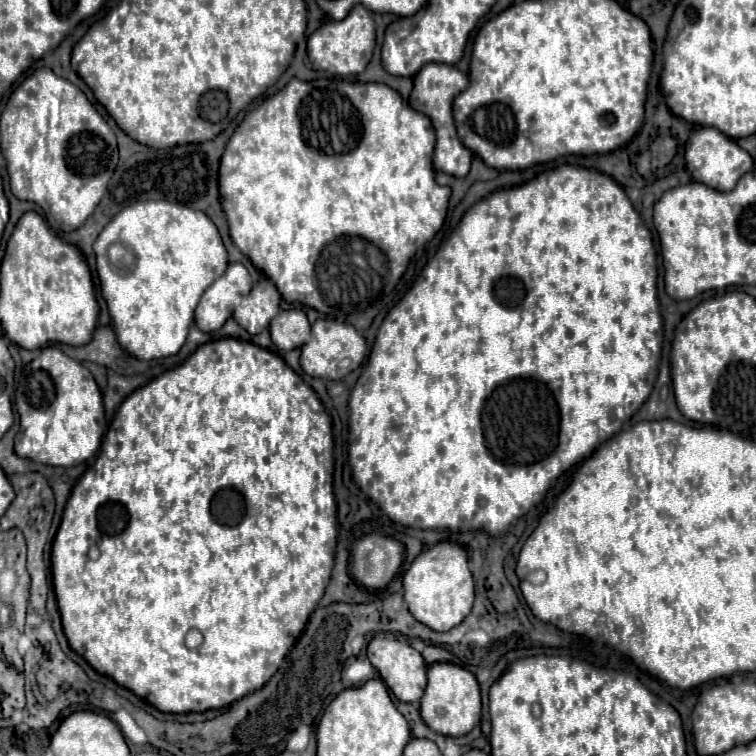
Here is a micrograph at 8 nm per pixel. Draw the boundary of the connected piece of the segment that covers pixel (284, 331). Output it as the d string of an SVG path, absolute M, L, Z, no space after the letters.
M282 310L270 322L270 336L276 348L288 352L310 340L310 322L302 310Z

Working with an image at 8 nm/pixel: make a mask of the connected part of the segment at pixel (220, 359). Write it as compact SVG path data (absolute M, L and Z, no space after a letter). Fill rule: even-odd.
M222 338L202 344L182 366L132 392L118 408L98 458L78 478L52 546L52 584L70 648L96 672L110 676L118 686L132 690L162 712L218 710L260 690L280 668L330 582L338 536L332 492L332 446L330 416L318 394L280 356L252 342ZM192 628L204 636L198 650L184 646L184 636Z

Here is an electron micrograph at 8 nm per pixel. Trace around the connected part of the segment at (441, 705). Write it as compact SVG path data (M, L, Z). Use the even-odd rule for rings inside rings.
M436 662L428 666L428 686L420 702L420 714L434 732L444 736L468 734L480 722L480 708L480 688L472 672L448 662Z

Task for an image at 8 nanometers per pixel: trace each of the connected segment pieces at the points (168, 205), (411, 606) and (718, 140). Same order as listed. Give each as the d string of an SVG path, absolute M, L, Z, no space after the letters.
M144 200L120 210L100 232L94 252L116 340L138 360L180 352L200 296L228 266L214 222L200 210L168 200Z
M438 542L432 548L424 548L406 570L402 586L410 614L436 632L446 632L458 626L472 610L474 582L468 568L468 554L460 544Z
M698 128L686 142L686 168L696 182L702 182L714 190L730 192L738 178L746 172L752 172L752 158L746 150L742 150L732 138L726 138L720 130L714 128Z

